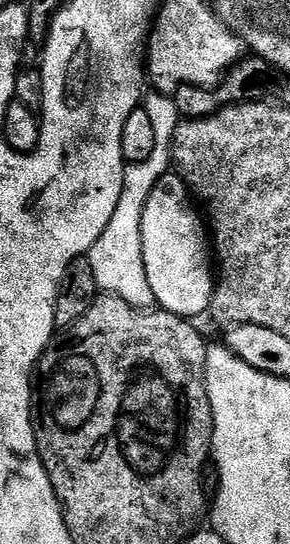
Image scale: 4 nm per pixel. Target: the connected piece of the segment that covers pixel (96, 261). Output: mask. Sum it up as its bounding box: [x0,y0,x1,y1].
[87,127,173,309]

